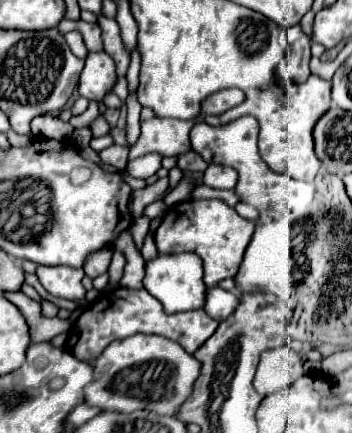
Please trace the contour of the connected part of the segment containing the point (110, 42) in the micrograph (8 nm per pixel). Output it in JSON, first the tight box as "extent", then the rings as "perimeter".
{"extent":[102,17,130,79],"perimeter":[[[102,17],[102,41],[104,41],[104,51],[108,51],[112,59],[116,59],[118,77],[124,79],[130,65],[130,51],[124,47],[120,37],[120,27],[114,19]]]}

